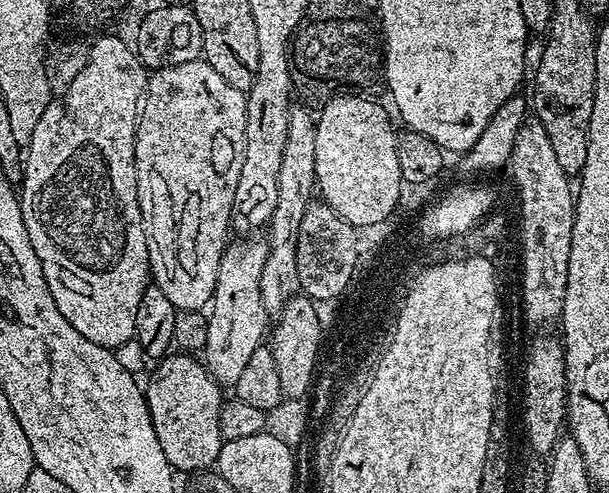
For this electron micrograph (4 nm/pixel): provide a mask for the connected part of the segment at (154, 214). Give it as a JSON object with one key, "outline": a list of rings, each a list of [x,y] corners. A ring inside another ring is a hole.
{"outline":[[[204,60],[189,62],[180,68],[173,68],[163,72],[157,71],[154,75],[149,76],[149,84],[145,87],[145,94],[137,120],[137,135],[135,136],[137,195],[139,196],[139,208],[145,225],[145,235],[149,237],[149,268],[152,281],[161,289],[163,296],[167,296],[167,300],[171,300],[171,304],[178,312],[201,309],[204,311],[213,300],[221,257],[225,254],[225,247],[231,238],[235,188],[239,184],[239,172],[243,172],[246,97],[246,91],[233,88],[231,84],[227,84],[227,81],[223,80],[223,77],[219,76],[219,73],[211,68],[211,64]]]}

